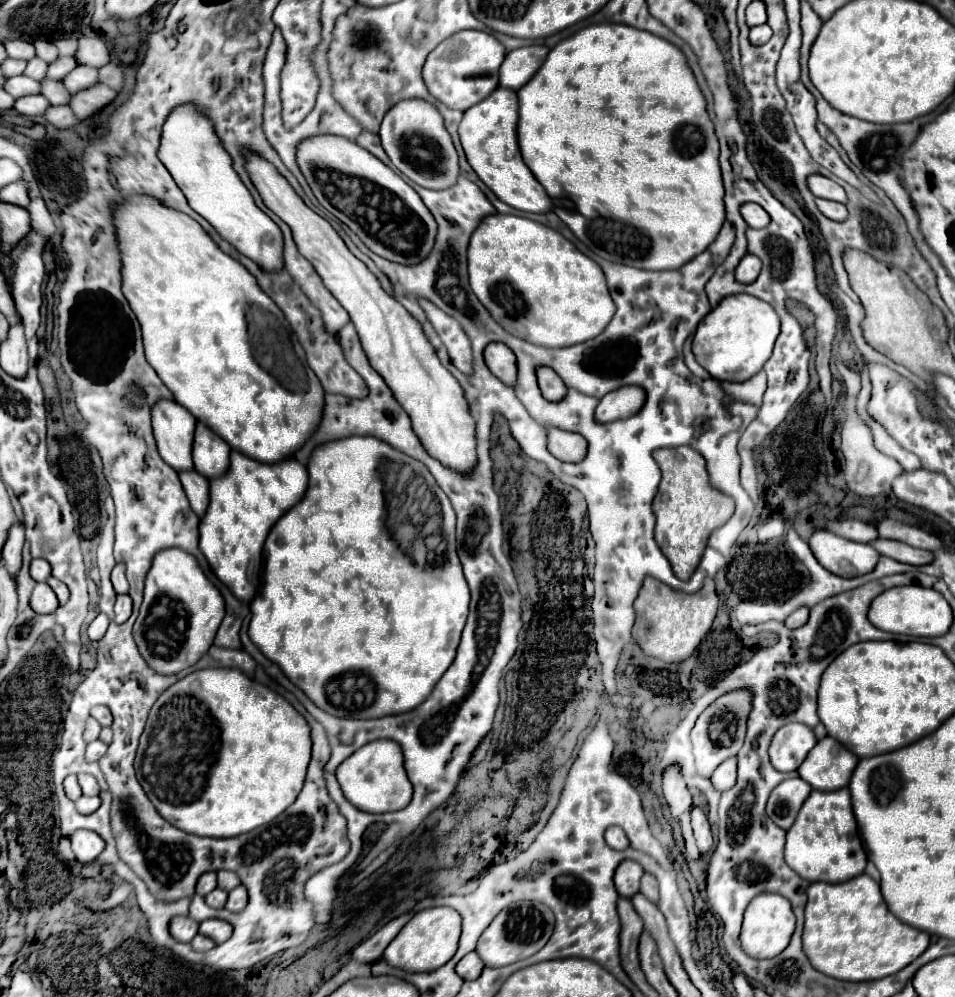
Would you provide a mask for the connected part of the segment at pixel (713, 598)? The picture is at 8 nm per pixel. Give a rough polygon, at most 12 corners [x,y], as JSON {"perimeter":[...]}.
{"perimeter":[[646,577],[632,635],[646,655],[684,661],[706,637],[718,595]]}

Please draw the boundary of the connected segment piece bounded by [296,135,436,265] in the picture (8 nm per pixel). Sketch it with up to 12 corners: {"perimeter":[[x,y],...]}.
{"perimeter":[[314,135],[296,163],[318,203],[372,253],[428,257],[420,195],[346,137]]}

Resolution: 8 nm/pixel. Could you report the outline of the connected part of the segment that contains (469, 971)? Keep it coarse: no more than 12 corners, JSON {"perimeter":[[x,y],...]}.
{"perimeter":[[476,951],[458,961],[456,973],[466,981],[480,977],[484,963]]}

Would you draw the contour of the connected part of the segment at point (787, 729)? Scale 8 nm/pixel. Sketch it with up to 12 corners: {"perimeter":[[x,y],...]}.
{"perimeter":[[788,723],[770,743],[770,763],[796,771],[816,745],[808,725]]}

